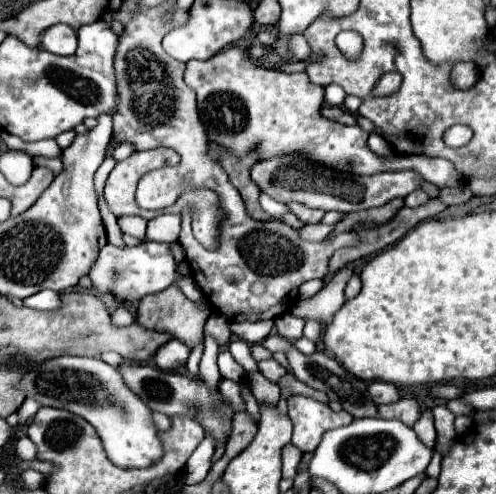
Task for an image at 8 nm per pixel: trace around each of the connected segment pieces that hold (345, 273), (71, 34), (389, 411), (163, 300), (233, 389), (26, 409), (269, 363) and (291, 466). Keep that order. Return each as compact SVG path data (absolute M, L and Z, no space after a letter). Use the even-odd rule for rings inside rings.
M351 268L339 270L329 280L329 284L321 292L317 292L313 298L297 300L295 306L291 308L291 314L299 316L299 318L313 318L321 324L327 324L333 318L333 314L339 310L339 306L343 306L343 302L345 302L343 290L345 290L345 284L351 274L353 274Z
M65 24L49 26L49 30L43 30L43 34L41 34L41 48L51 54L71 56L73 50L77 50L75 30Z
M403 398L395 404L385 404L385 406L379 406L379 416L381 418L395 418L395 420L401 420L405 422L407 426L413 426L419 418L419 404L417 400L413 398Z
M169 286L163 292L151 294L139 302L137 324L145 326L147 330L167 332L193 348L197 342L203 340L203 326L205 326L211 312L213 312L213 308L209 304L195 304L195 302L187 300L187 296L181 292L179 286Z
M221 380L219 382L219 390L221 390L223 398L233 406L235 412L245 410L245 402L241 398L241 390L239 390L239 384L237 382L233 382L233 380Z
M27 398L25 402L23 402L23 406L19 408L19 416L21 416L21 424L29 418L29 416L35 416L35 412L39 410L39 402L33 402L31 398Z
M273 358L261 360L261 362L259 362L259 372L261 372L267 380L271 380L273 384L277 384L277 382L285 376L285 368L283 368L279 362L275 362Z
M287 444L283 448L283 452L281 452L281 462L283 462L281 472L283 472L283 478L295 478L297 466L301 462L301 456L303 456L303 452L297 450L297 446L293 446L293 444Z

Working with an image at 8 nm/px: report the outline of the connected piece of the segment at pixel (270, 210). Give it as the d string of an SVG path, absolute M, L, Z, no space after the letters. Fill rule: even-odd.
M261 194L259 204L261 204L261 208L263 208L269 216L283 216L283 214L289 212L289 208L287 208L285 204L281 204L281 202L277 202L277 200L265 196L265 194Z

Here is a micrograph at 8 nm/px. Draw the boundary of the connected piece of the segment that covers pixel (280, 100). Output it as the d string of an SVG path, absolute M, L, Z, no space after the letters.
M227 48L209 60L189 60L185 64L185 82L197 94L197 108L201 122L209 134L211 142L217 142L229 148L235 156L245 156L251 150L259 150L261 158L271 158L273 154L291 154L301 152L309 154L313 160L323 162L325 166L351 172L351 174L377 174L385 170L415 170L421 174L423 180L443 188L443 186L461 186L461 178L453 168L453 162L445 158L429 158L429 156L377 156L367 146L367 132L359 126L345 126L333 120L327 120L319 114L324 103L324 90L322 86L311 84L305 72L297 74L279 74L277 70L261 68L245 50L241 48Z

